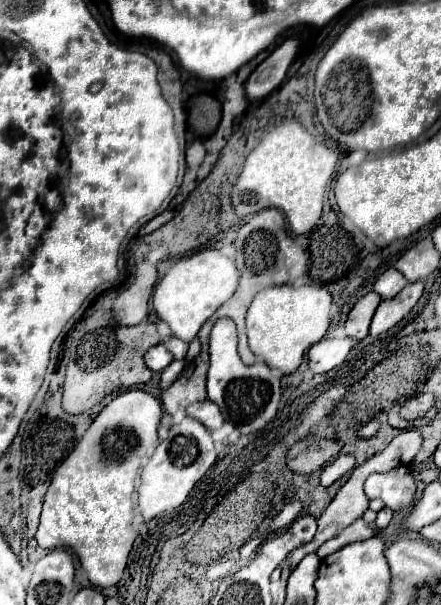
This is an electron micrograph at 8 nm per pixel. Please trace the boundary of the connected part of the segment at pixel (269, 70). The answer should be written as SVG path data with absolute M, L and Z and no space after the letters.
M291 36L281 46L277 46L277 50L273 50L271 56L267 60L263 60L259 64L259 68L251 74L247 88L245 88L247 98L251 98L251 100L263 98L271 90L275 90L283 82L297 52L299 52L299 38L297 36Z

